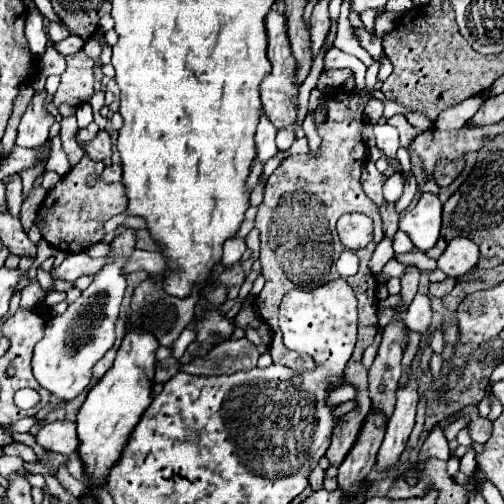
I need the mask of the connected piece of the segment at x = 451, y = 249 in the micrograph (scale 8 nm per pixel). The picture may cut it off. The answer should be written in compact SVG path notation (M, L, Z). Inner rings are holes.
M456 237L438 257L438 269L442 269L448 277L462 277L472 267L476 267L478 255L478 245L474 241Z

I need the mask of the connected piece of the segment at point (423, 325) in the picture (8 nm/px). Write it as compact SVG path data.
M416 293L416 297L410 303L404 319L406 319L406 325L410 325L412 331L426 335L426 331L430 327L430 299L428 299L428 295Z

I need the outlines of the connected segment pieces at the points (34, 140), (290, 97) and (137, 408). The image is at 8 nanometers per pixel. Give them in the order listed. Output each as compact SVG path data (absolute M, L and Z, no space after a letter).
M46 89L34 93L34 97L32 97L22 121L20 121L16 145L38 147L48 139L48 131L54 123L54 117L46 109L46 99L48 99Z
M270 11L266 15L266 37L268 37L268 59L272 63L272 71L260 83L260 99L262 99L264 113L274 123L274 127L284 129L296 117L298 87L292 83L292 73L294 73L296 63L294 63L294 57L290 53L290 43L288 43L288 37L286 37L286 31L284 31L284 17L278 11Z
M126 331L114 365L90 389L84 405L78 411L78 417L76 417L78 439L80 439L78 451L80 451L80 459L84 461L84 471L94 483L104 483L106 471L110 471L110 467L116 463L116 459L120 459L120 451L124 449L124 445L130 437L130 431L140 421L146 407L152 403L152 385L154 385L154 367L156 367L156 349L158 347L160 347L160 343L158 343L158 339L154 339L154 335L146 335L146 331Z

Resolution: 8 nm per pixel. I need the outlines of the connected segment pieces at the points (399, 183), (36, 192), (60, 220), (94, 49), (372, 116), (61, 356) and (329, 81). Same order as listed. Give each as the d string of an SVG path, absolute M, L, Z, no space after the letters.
M400 173L387 178L383 185L383 195L387 202L395 203L403 194L405 179Z
M42 187L32 189L28 193L28 197L26 197L24 205L22 205L22 217L20 217L24 231L28 231L32 227L32 223L36 219L36 211L38 211L38 207L40 207L40 203L42 203L44 197L46 197L46 189L42 189Z
M84 155L80 163L74 165L70 173L64 175L58 185L48 193L52 203L42 203L40 209L40 213L46 217L46 225L38 227L42 237L50 245L64 249L68 253L80 253L104 237L104 221L126 211L126 187L122 183L107 184L96 179L94 185L88 185L88 176L100 175L102 169L102 161L92 161L88 155Z
M97 33L91 37L83 46L83 51L85 54L94 59L95 61L99 60L99 57L102 53L102 45L100 43L101 34Z
M372 97L364 109L364 117L368 123L376 123L380 117L382 117L382 111L384 111L384 101L382 99L376 99Z
M124 225L118 229L120 233L110 243L108 263L96 273L94 281L86 291L82 291L80 299L70 303L62 315L50 319L50 325L46 325L44 339L38 341L38 345L34 347L34 377L44 389L48 389L52 395L64 401L74 399L90 383L94 363L102 359L116 341L114 323L120 315L120 305L126 291L124 265L130 259L136 245L136 229Z
M329 69L324 70L319 77L317 88L324 91L328 88L338 88L343 85L353 72L348 69Z

